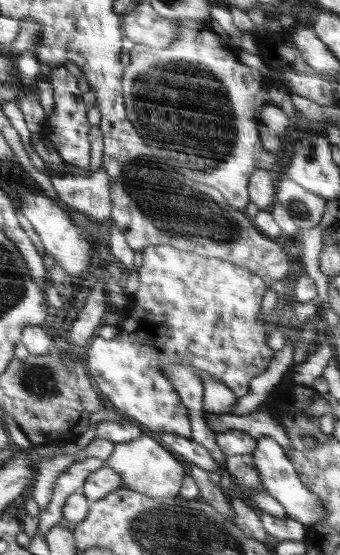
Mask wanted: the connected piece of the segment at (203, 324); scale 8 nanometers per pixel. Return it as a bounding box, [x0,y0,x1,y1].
[86,245,275,438]

